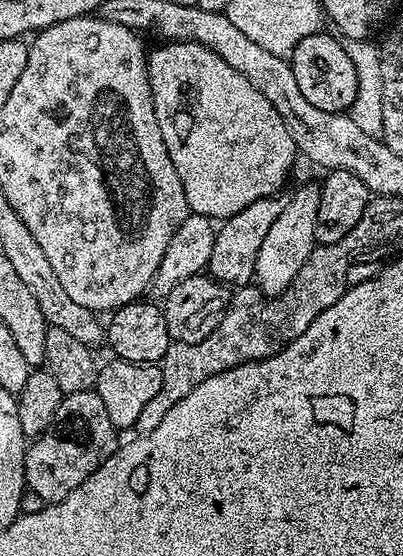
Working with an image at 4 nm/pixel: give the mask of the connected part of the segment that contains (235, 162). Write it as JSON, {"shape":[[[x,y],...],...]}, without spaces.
{"shape":[[[164,42],[159,46],[161,48],[156,48],[153,52],[151,49],[147,53],[150,94],[154,102],[154,114],[158,118],[158,130],[162,130],[162,142],[166,142],[166,154],[170,154],[170,162],[174,162],[174,170],[178,170],[178,178],[186,194],[189,213],[206,216],[213,222],[223,222],[238,214],[238,210],[246,210],[250,202],[258,202],[267,196],[277,195],[281,191],[279,188],[288,180],[288,171],[291,170],[292,163],[298,160],[296,143],[290,130],[286,130],[286,122],[282,122],[278,110],[274,110],[274,106],[270,106],[270,102],[266,102],[266,98],[262,98],[262,94],[258,94],[258,90],[254,90],[254,86],[250,86],[250,82],[246,82],[246,78],[238,74],[238,70],[234,70],[234,66],[226,66],[226,62],[222,62],[222,58],[206,46],[194,42],[181,44]]]}

